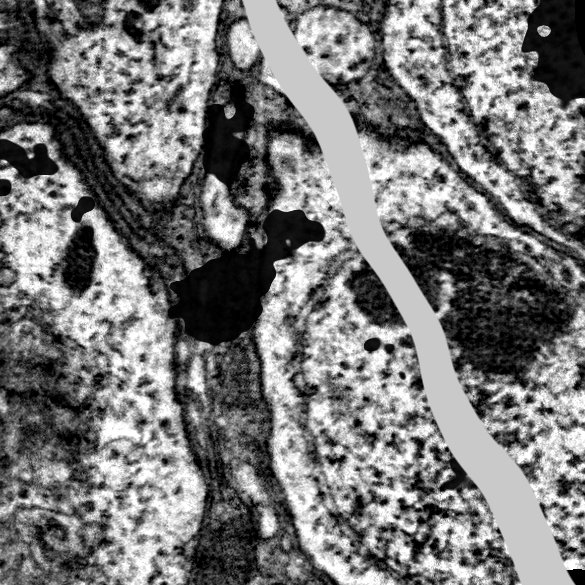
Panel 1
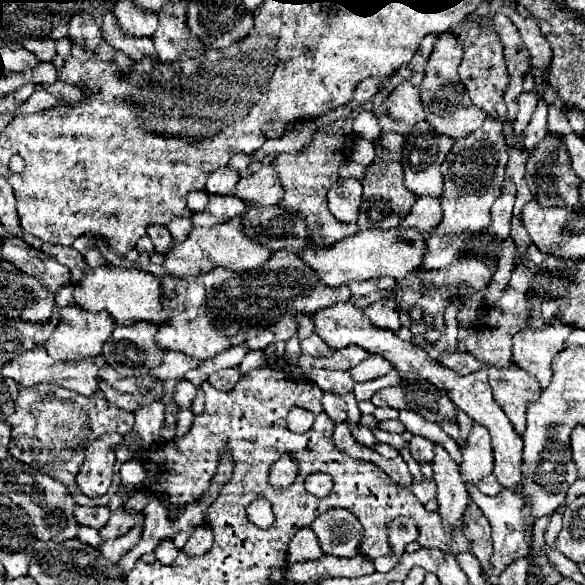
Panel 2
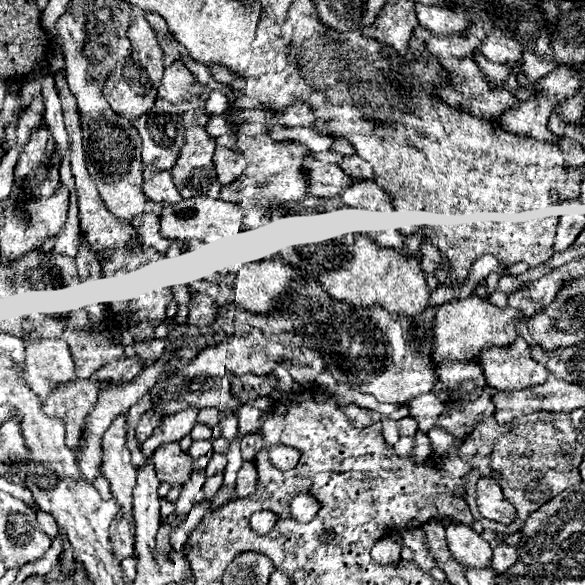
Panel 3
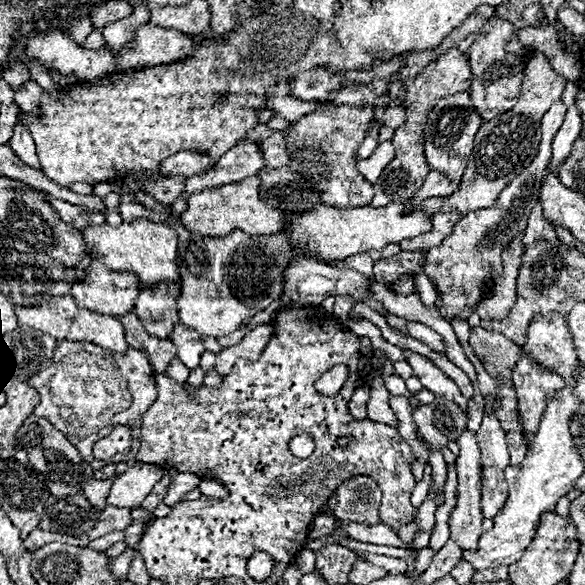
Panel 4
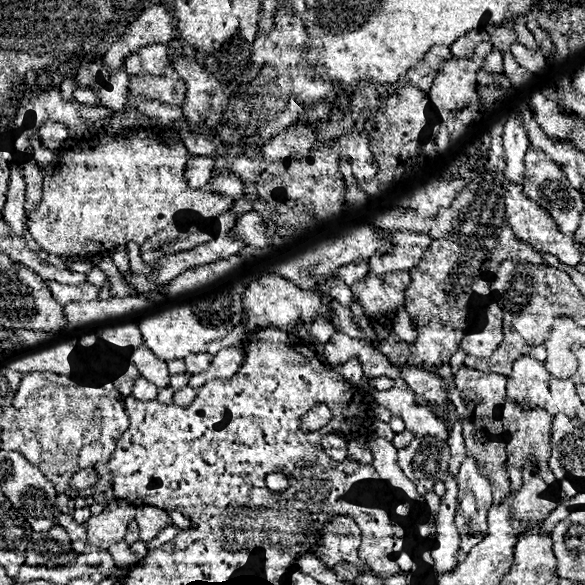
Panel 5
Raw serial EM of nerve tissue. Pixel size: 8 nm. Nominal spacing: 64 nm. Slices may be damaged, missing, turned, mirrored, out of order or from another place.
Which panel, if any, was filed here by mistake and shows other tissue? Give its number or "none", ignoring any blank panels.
1

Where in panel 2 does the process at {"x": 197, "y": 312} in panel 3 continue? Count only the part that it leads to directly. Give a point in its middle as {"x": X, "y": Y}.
{"x": 384, "y": 318}

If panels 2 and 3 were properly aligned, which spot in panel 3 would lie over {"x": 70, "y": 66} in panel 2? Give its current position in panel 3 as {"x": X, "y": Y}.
{"x": 512, "y": 80}

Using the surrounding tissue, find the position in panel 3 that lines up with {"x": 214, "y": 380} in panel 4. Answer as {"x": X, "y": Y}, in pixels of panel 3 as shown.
{"x": 400, "y": 440}

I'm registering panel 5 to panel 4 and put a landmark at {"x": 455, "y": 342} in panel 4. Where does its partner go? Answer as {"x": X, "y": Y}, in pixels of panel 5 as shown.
{"x": 438, "y": 377}

